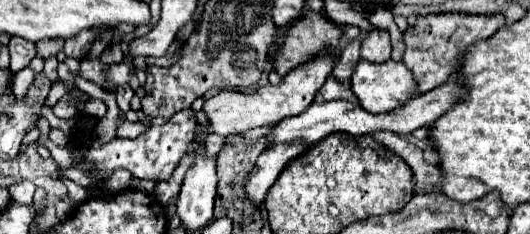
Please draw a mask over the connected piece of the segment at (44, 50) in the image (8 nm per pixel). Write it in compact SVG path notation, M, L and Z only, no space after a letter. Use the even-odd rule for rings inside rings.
M53 38L53 40L43 40L43 42L37 42L35 48L37 48L37 56L41 58L49 58L49 56L55 56L63 50L63 38Z

